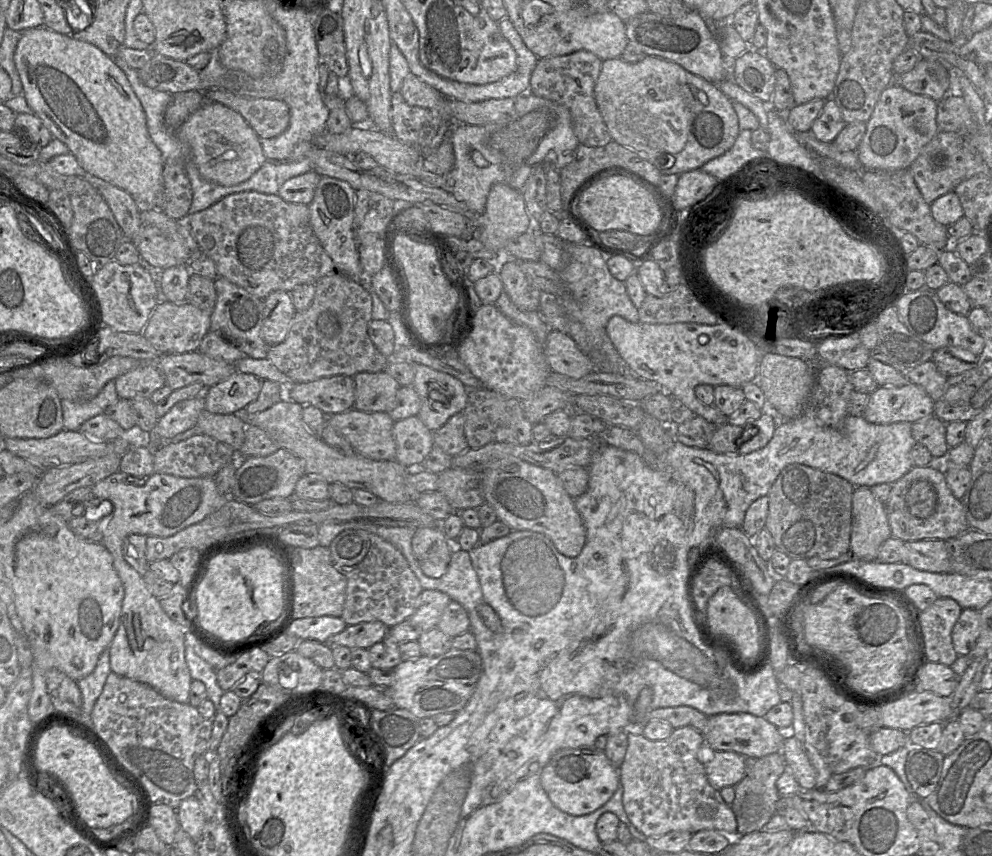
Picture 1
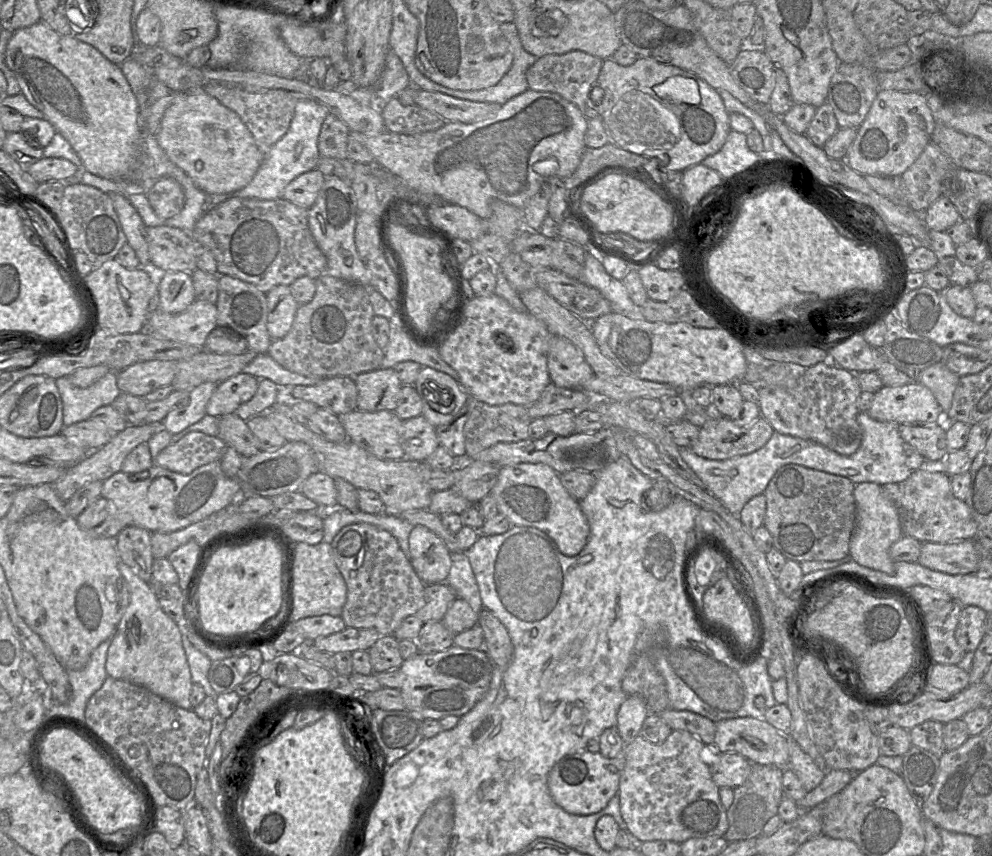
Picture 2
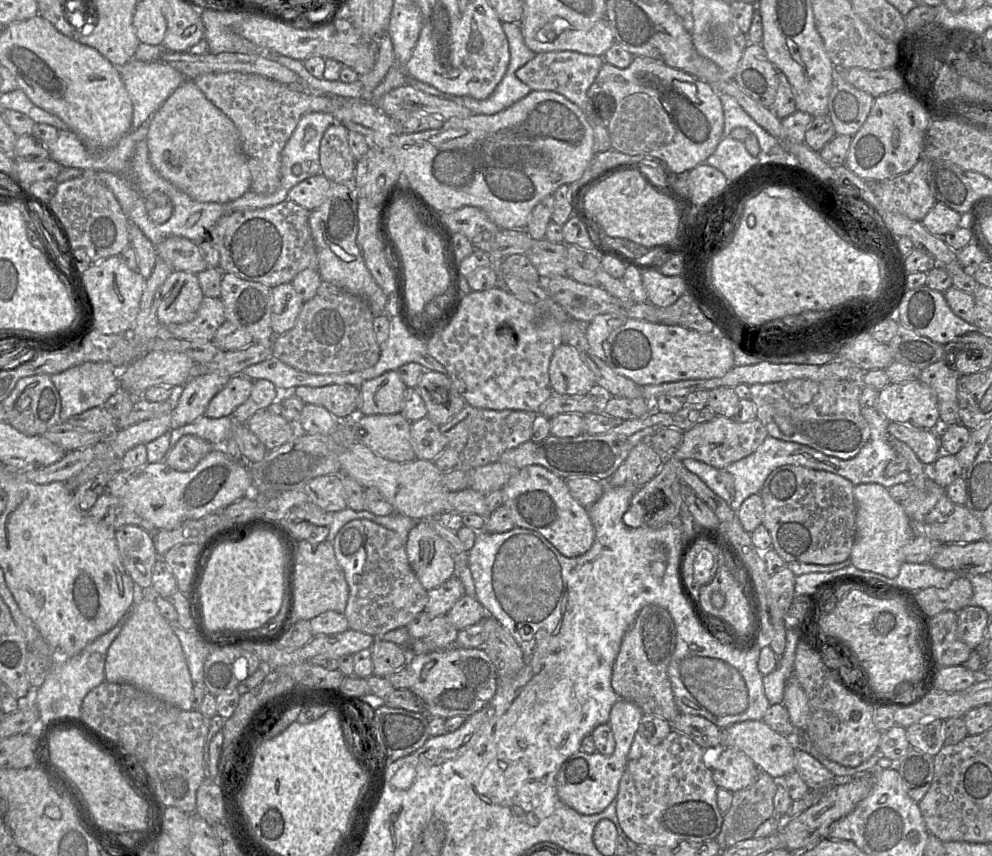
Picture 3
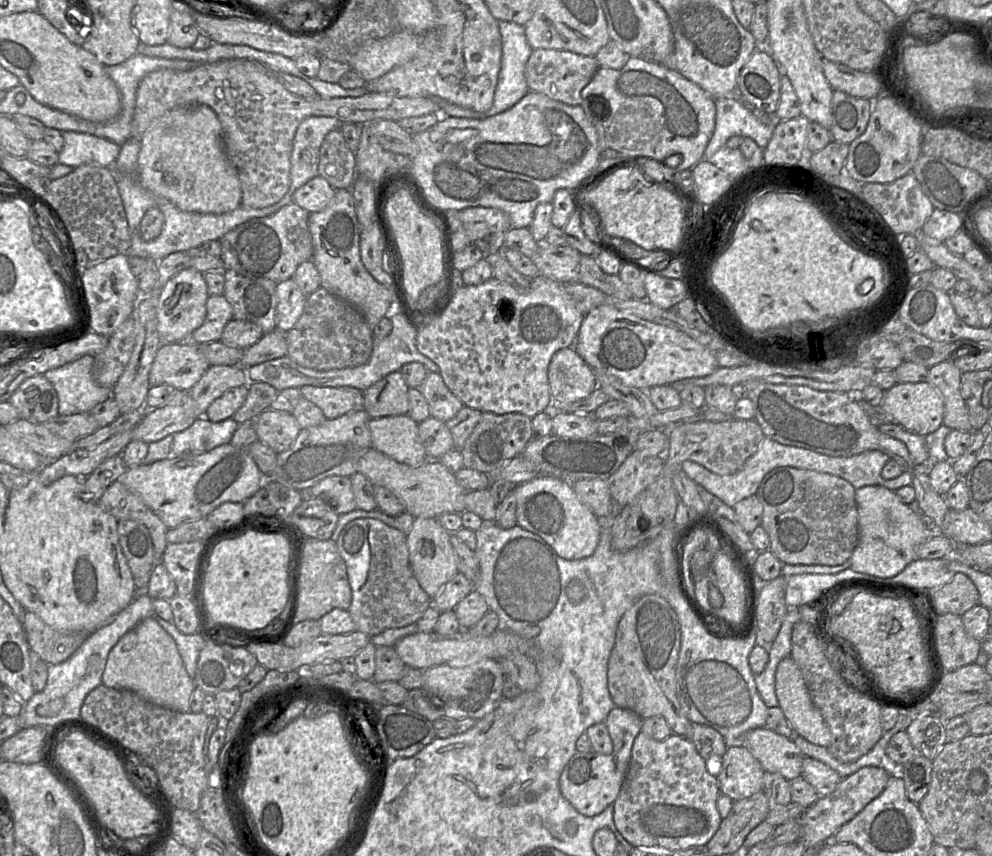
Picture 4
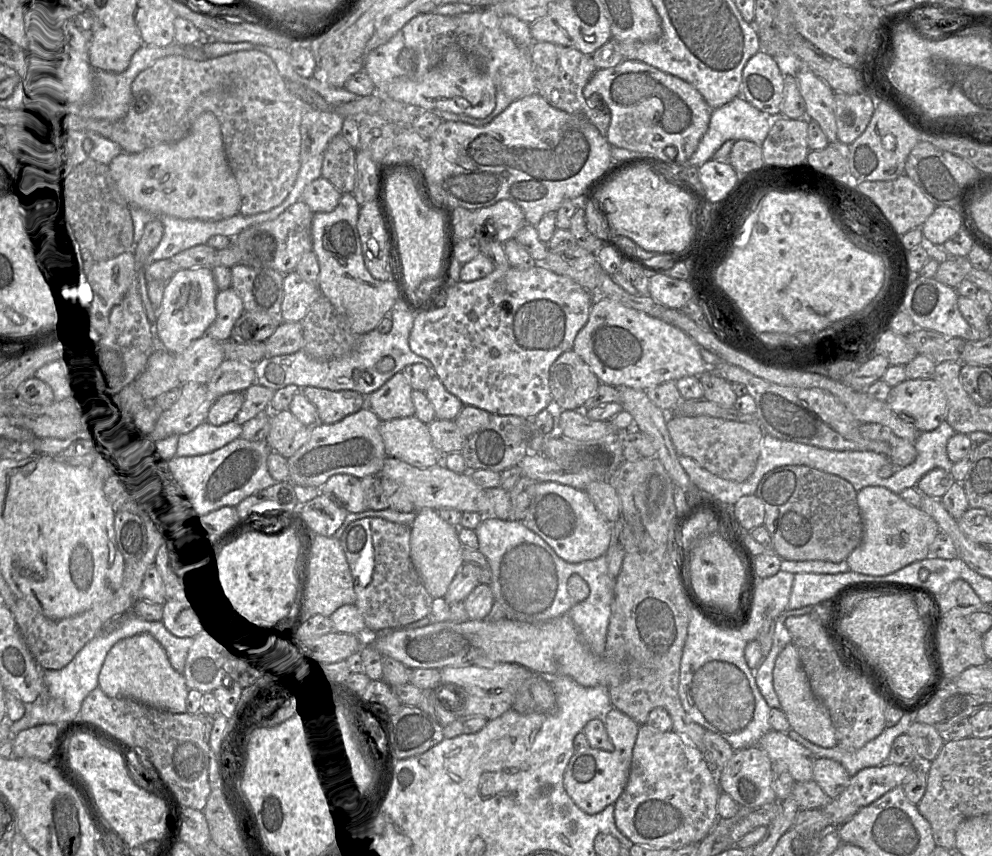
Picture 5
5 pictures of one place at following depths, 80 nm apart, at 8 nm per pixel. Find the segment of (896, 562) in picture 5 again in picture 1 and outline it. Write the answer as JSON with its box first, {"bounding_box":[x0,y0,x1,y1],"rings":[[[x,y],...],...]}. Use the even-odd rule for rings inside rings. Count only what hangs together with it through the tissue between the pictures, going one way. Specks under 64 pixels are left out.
{"bounding_box":[850,487,891,561],"rings":[[[855,487],[852,496],[852,529],[850,551],[864,561],[875,561],[881,544],[891,537],[885,506],[871,492],[870,487]]]}

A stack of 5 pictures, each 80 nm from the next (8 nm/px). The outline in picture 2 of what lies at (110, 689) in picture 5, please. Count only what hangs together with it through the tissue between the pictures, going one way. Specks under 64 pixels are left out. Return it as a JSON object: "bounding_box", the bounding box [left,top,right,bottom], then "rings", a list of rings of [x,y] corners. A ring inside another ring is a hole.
{"bounding_box":[106,555,193,709],"rings":[[[119,555],[118,569],[127,582],[130,602],[112,635],[106,658],[107,675],[141,686],[180,708],[192,709],[190,694],[193,683],[182,646],[181,627],[161,609],[150,584],[139,578],[119,559]]]}

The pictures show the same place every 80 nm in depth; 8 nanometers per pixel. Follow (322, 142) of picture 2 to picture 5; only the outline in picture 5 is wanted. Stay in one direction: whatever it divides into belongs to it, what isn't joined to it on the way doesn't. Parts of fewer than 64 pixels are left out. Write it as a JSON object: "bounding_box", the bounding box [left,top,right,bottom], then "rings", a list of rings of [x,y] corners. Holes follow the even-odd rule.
{"bounding_box":[322,133,356,194],"rings":[[[340,133],[328,143],[324,153],[322,177],[342,194],[352,193],[356,178],[356,150]]]}

